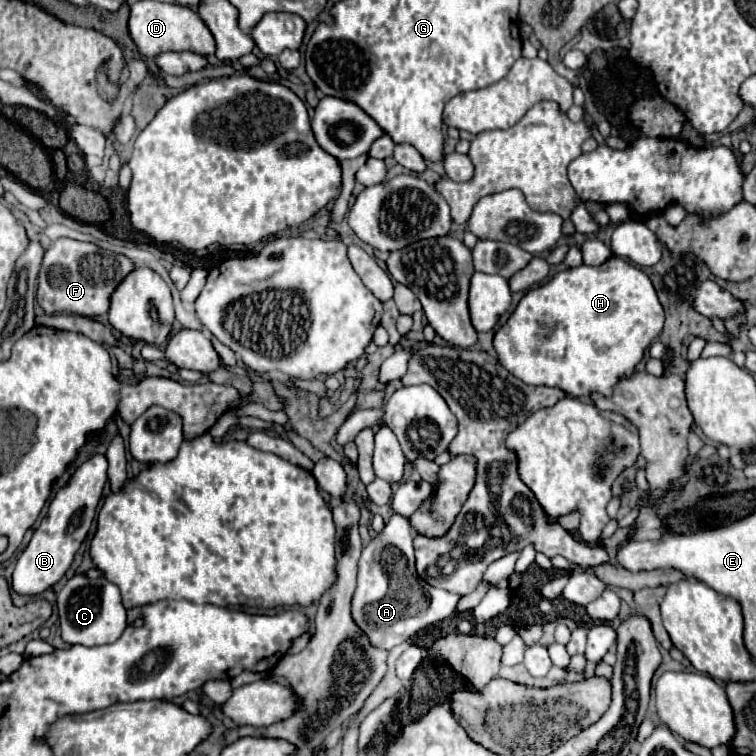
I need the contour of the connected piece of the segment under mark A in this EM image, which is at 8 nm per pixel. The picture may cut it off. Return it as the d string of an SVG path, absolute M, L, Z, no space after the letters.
M391 516L385 528L363 548L357 574L357 590L351 600L353 622L365 632L371 646L379 650L393 650L419 630L449 618L455 612L459 594L431 588L415 570L413 532L403 516Z

